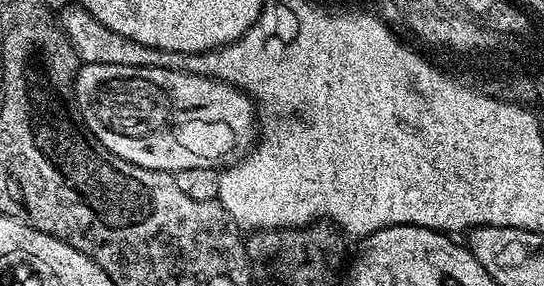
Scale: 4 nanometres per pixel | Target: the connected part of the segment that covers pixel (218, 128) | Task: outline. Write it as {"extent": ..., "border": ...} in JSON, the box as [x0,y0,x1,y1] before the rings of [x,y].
{"extent":[73,64,253,174],"border":[[[83,64],[73,77],[73,104],[86,131],[106,151],[130,164],[172,174],[189,166],[206,168],[218,165],[222,156],[234,150],[235,132],[247,132],[251,124],[253,128],[253,101],[247,93],[224,84],[218,78],[201,76],[198,72],[180,70],[175,66],[138,68]]]}

